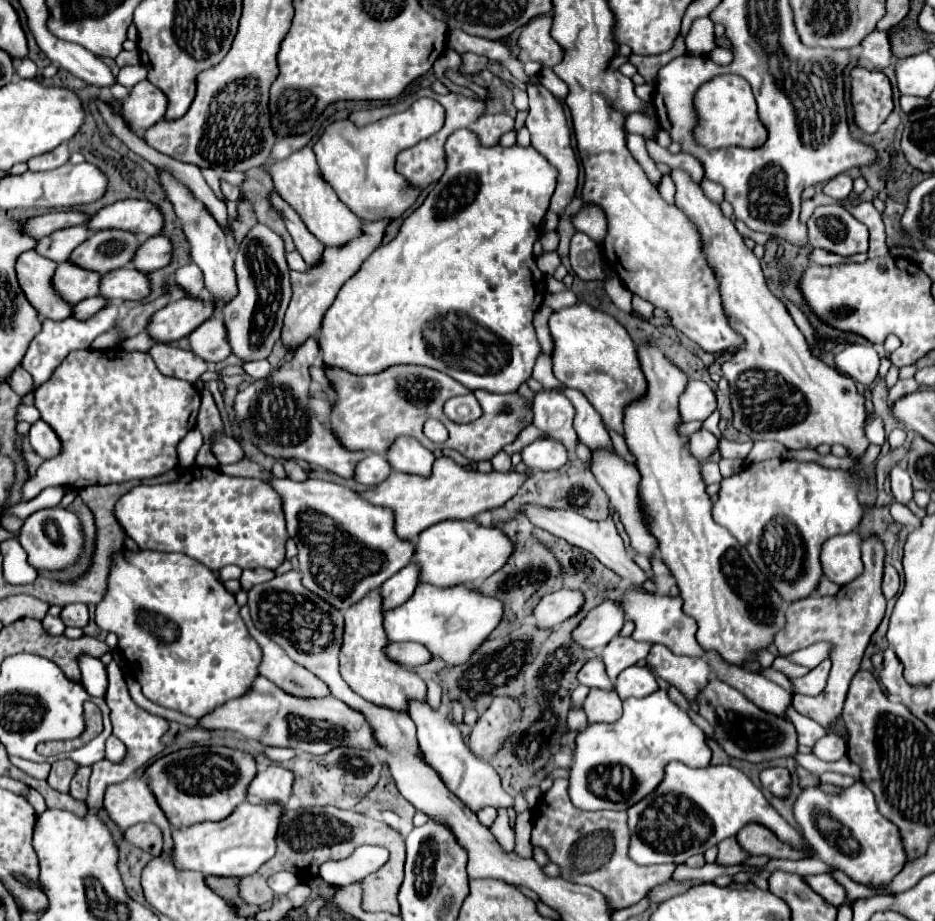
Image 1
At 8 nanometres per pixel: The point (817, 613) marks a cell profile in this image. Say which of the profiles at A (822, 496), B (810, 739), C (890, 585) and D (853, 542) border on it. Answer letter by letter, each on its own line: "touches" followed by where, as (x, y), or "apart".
A: touches (801, 598)
B: touches (809, 717)
C: touches (882, 582)
D: touches (862, 563)

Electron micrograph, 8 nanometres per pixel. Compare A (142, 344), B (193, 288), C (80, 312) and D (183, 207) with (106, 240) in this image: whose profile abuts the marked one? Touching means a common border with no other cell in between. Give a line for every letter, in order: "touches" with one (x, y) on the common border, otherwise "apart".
A: apart
B: apart
C: apart
D: apart

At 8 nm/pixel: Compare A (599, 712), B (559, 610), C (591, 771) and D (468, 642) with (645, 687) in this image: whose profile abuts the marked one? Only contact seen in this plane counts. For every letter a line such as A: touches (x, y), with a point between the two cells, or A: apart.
A: touches (618, 695)
B: apart
C: touches (641, 697)
D: apart

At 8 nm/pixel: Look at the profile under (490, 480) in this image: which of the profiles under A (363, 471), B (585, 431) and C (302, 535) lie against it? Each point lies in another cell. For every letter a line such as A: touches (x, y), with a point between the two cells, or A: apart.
A: touches (380, 482)
B: apart
C: touches (392, 515)

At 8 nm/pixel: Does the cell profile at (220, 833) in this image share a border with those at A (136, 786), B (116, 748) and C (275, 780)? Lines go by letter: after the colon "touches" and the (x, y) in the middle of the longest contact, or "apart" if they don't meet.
A: touches (173, 842)
B: apart
C: touches (264, 803)

